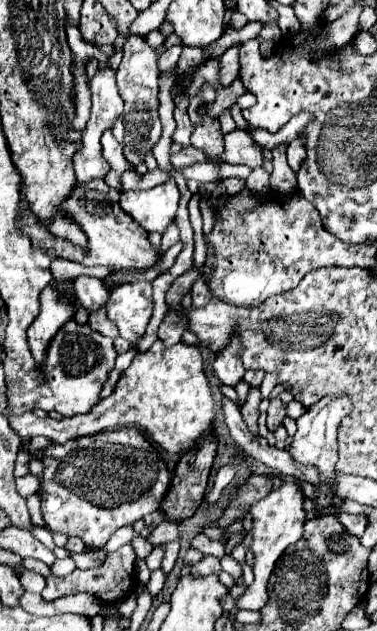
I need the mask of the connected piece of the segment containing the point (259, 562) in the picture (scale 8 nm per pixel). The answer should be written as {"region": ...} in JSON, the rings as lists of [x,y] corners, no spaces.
{"region":[[[285,482],[281,488],[269,492],[267,498],[255,502],[251,506],[251,514],[253,514],[253,544],[251,550],[255,554],[255,582],[251,586],[247,586],[247,592],[237,600],[237,608],[245,608],[245,610],[261,610],[263,604],[267,602],[267,580],[275,568],[275,562],[279,560],[279,556],[285,552],[285,548],[289,544],[295,544],[301,536],[303,536],[303,526],[307,520],[305,508],[305,494],[299,482]]]}

